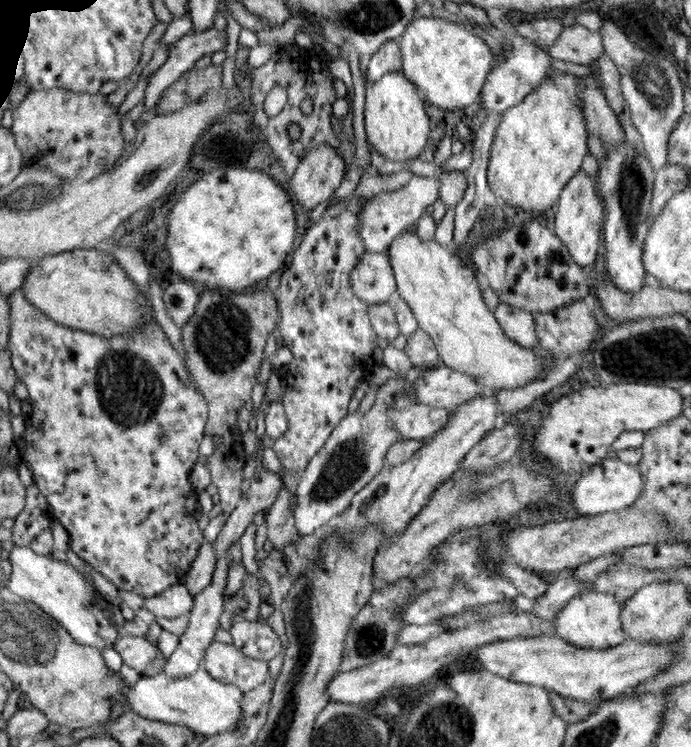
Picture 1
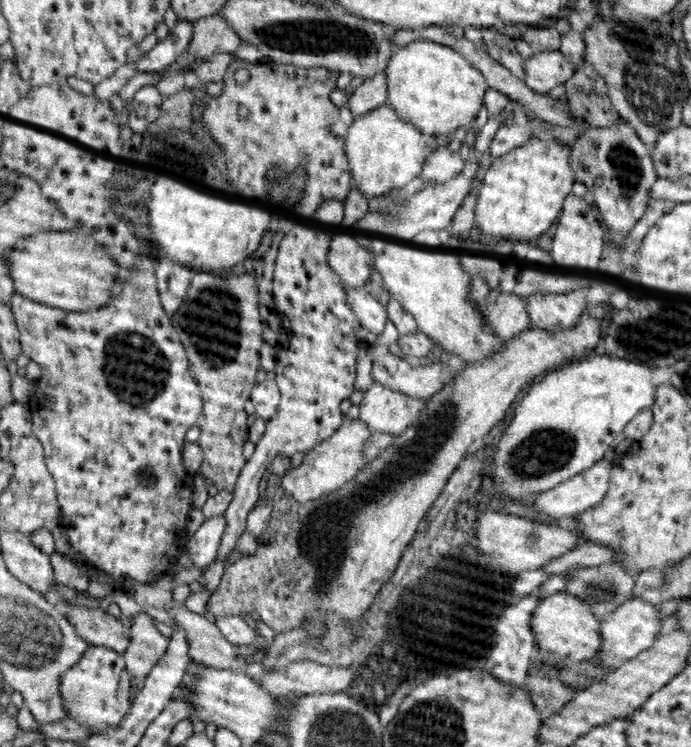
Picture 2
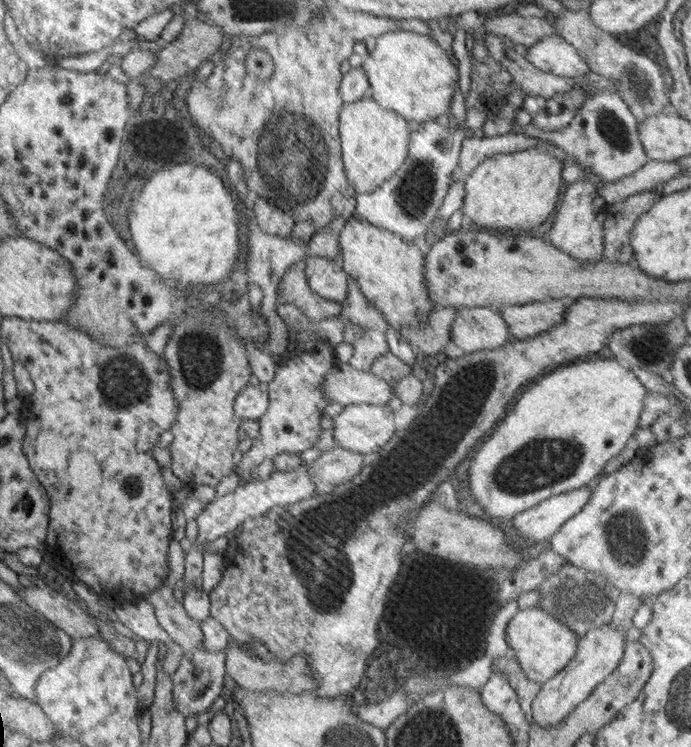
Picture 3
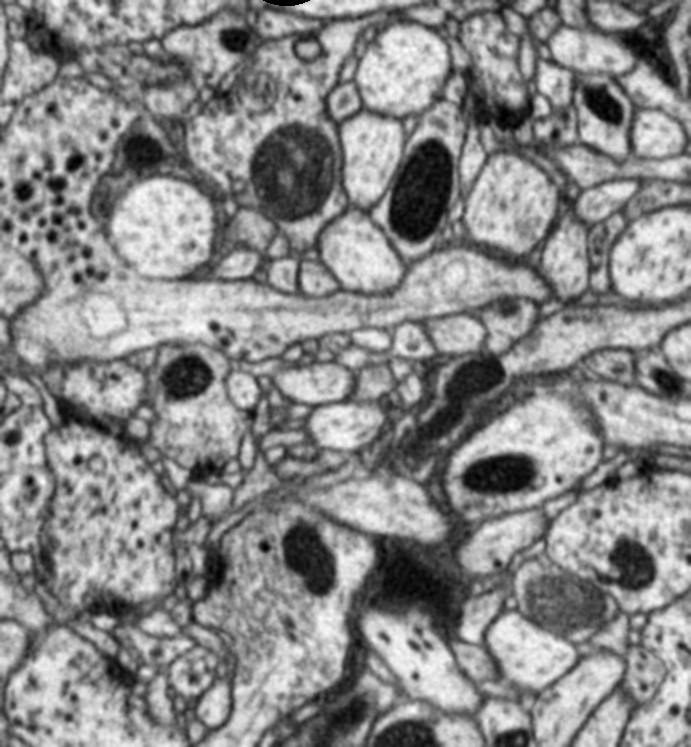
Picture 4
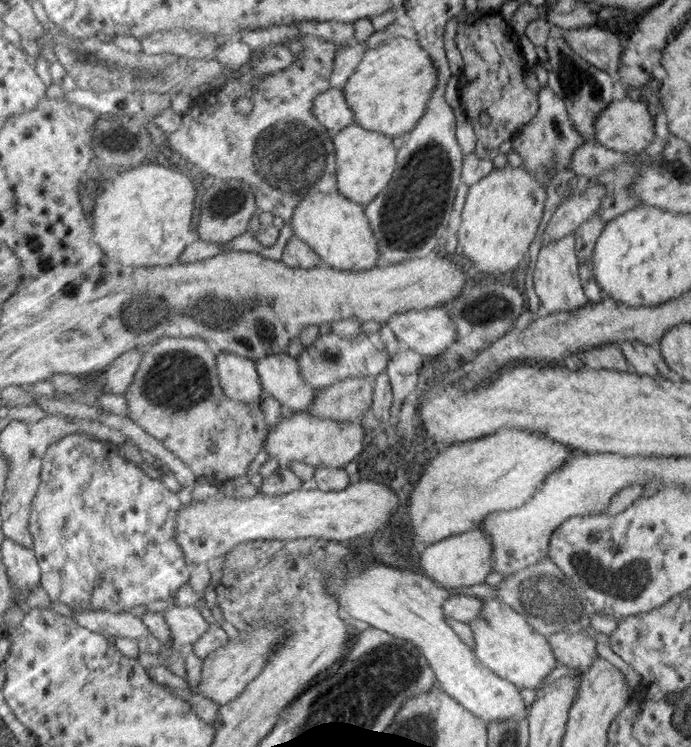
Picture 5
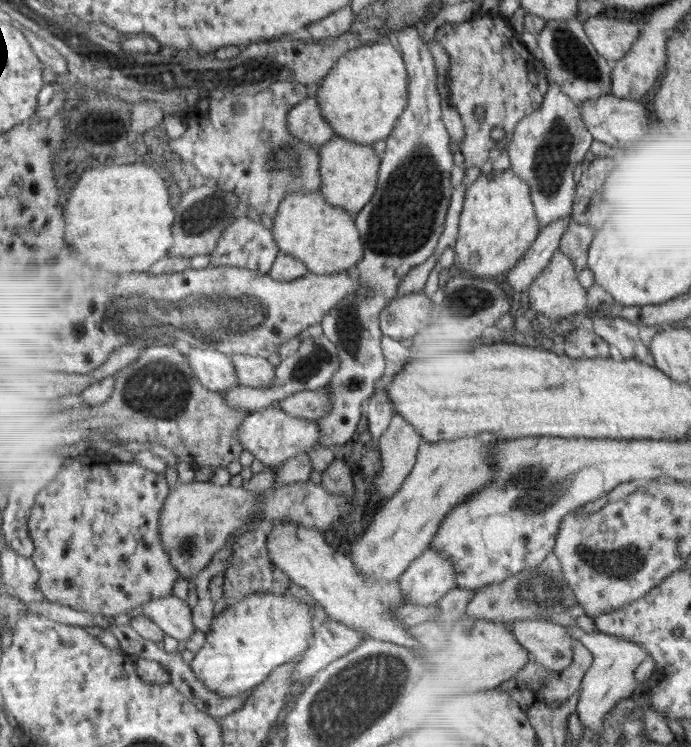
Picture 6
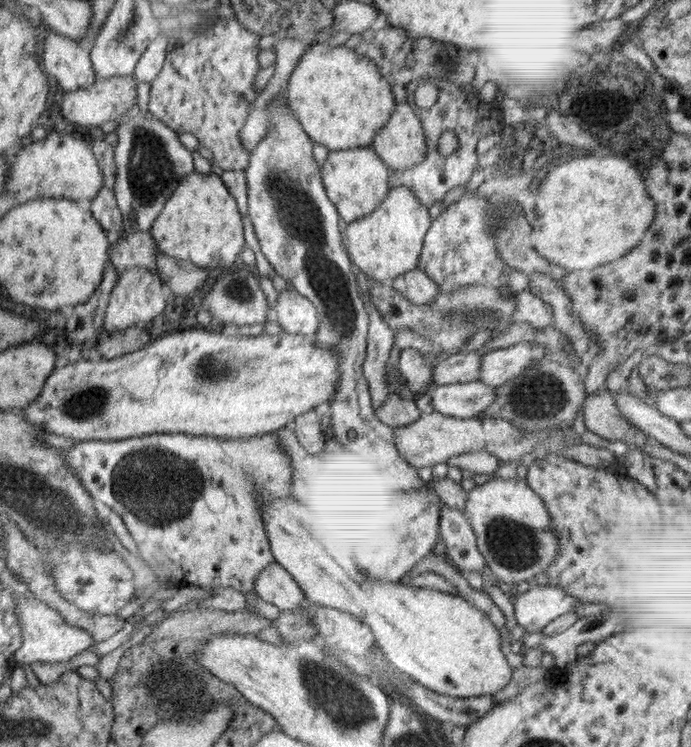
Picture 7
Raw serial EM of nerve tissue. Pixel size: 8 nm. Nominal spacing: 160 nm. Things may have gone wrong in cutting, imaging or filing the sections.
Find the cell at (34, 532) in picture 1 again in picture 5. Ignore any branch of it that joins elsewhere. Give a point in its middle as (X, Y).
(25, 443)

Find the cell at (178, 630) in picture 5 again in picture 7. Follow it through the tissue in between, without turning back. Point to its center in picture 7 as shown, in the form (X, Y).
(535, 608)

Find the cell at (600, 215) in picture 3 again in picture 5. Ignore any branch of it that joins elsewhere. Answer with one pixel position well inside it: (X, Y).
(557, 278)

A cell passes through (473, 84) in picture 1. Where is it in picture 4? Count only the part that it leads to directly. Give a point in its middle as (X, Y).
(403, 69)

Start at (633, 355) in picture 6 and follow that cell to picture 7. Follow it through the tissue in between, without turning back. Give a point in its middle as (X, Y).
(81, 326)

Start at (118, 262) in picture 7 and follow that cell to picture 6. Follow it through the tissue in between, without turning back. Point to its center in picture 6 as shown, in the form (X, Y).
(578, 239)

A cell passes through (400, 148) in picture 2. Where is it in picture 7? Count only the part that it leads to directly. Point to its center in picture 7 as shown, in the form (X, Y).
(352, 181)

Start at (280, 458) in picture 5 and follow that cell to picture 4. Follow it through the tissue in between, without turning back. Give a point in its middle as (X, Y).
(346, 426)

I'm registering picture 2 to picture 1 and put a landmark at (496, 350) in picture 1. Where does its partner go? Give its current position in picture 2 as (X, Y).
(502, 336)

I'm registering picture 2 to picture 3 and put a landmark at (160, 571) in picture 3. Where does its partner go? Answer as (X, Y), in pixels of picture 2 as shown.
(167, 565)

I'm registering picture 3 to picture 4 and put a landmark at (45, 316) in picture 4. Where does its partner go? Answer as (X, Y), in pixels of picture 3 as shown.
(45, 315)

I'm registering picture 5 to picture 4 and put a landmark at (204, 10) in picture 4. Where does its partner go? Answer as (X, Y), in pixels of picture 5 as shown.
(198, 2)

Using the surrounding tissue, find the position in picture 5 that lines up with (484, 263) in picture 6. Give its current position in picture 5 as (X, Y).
(479, 269)

